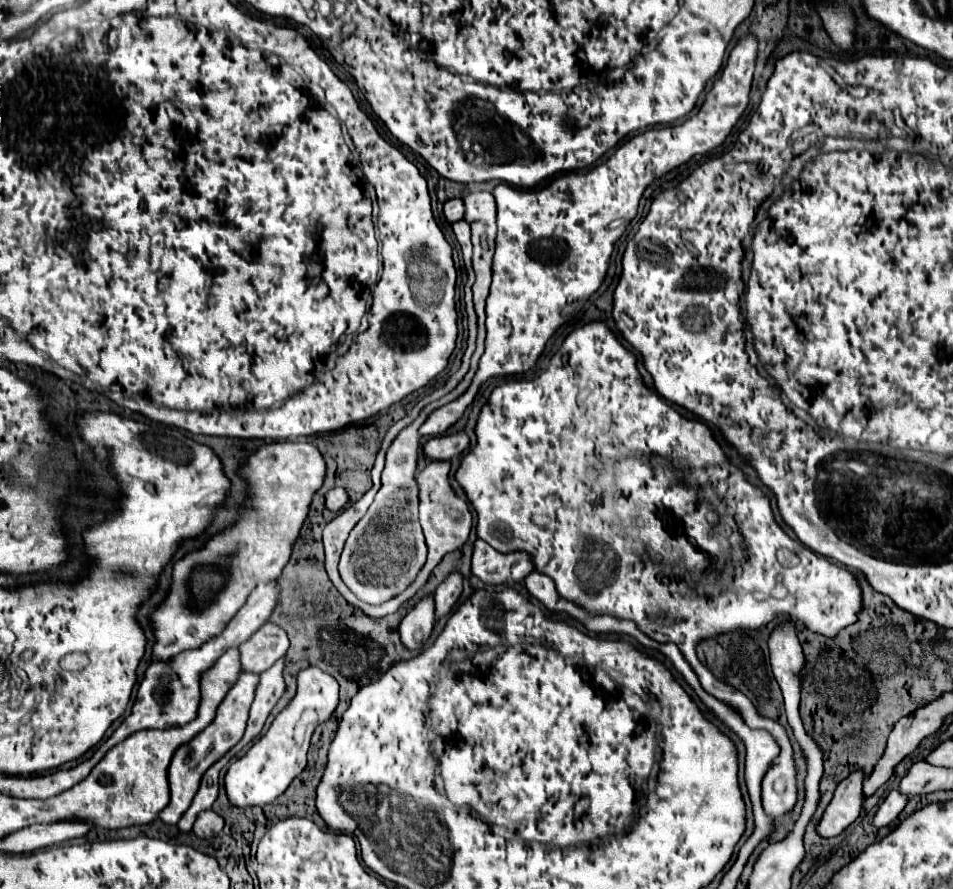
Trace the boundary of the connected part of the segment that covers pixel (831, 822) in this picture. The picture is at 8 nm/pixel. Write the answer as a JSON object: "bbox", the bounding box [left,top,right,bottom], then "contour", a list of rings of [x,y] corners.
{"bbox":[817,768,867,838],"contour":[[[857,768],[843,782],[839,782],[831,804],[827,806],[817,826],[817,832],[823,838],[839,836],[851,822],[857,820],[857,816],[863,810],[863,800],[865,800],[863,796],[865,778],[867,774],[861,768]]]}

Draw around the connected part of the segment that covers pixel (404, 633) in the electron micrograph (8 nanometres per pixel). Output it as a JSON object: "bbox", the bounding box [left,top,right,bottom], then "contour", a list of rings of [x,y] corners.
{"bbox":[399,594,435,650],"contour":[[[427,594],[403,618],[403,622],[399,626],[401,642],[409,650],[421,648],[433,630],[433,622],[435,622],[435,598],[433,598],[433,594]]]}

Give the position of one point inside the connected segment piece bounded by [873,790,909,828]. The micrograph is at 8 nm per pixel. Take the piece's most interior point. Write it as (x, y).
(895, 802)

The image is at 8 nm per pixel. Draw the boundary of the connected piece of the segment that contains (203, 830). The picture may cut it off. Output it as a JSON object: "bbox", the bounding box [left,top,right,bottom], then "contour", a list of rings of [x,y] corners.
{"bbox":[193,810,225,838],"contour":[[[203,810],[199,816],[197,816],[197,822],[193,826],[193,832],[199,836],[199,838],[213,838],[221,832],[225,820],[213,812],[213,810]]]}

